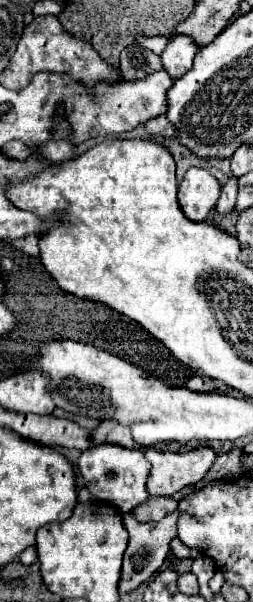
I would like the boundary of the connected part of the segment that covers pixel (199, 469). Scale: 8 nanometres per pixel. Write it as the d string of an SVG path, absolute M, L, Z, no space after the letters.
M152 447L144 449L146 459L152 463L148 477L148 493L172 497L188 485L196 485L214 465L218 453L212 447L196 447L186 453L158 453Z

